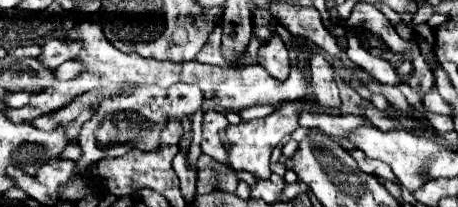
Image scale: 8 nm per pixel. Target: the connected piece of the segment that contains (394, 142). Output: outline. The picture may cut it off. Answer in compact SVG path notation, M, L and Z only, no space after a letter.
M362 125L362 127L356 127L350 137L352 145L360 151L364 151L370 159L378 159L378 161L384 161L390 165L390 169L394 171L394 175L400 179L400 183L408 189L408 191L414 191L418 187L422 187L422 177L428 173L428 163L430 163L430 157L432 153L436 153L440 149L438 141L426 133L412 133L412 131L406 131L406 129L394 129L394 131L378 131L376 127L372 125Z

